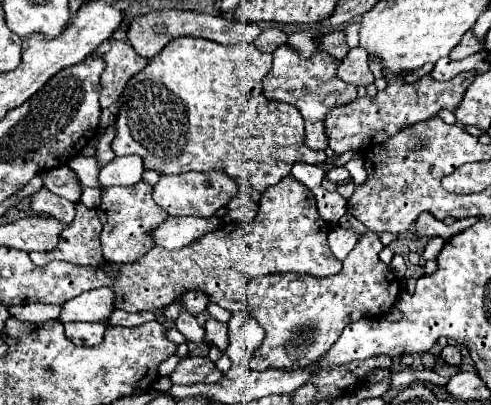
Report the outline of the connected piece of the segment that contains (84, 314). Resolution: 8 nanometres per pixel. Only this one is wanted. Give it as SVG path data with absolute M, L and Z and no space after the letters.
M100 287L100 289L84 291L78 297L66 301L60 313L60 321L100 323L106 321L112 311L114 311L114 291L110 287Z

